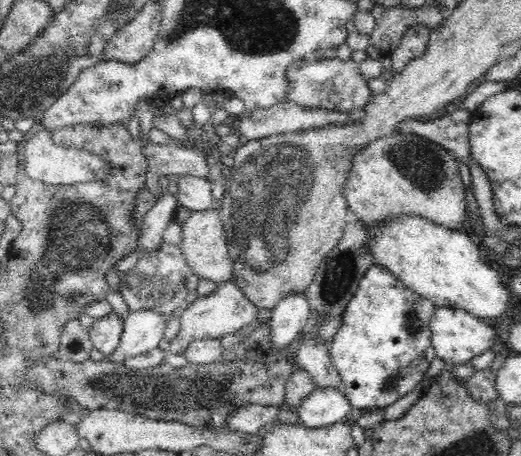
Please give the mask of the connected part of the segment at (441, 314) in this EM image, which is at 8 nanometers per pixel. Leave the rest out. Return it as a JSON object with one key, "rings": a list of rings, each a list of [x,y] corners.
{"rings":[[[436,306],[434,315],[429,321],[430,341],[436,355],[443,359],[447,366],[468,364],[469,360],[480,353],[490,350],[494,340],[498,339],[492,324],[480,322],[480,318],[467,311],[446,306]]]}

